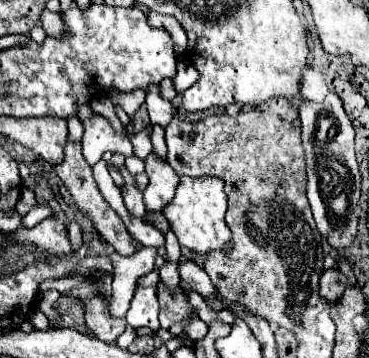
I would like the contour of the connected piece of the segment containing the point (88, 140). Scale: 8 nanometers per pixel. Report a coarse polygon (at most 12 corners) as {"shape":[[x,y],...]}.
{"shape":[[104,116],[84,124],[82,150],[90,164],[104,152],[132,156],[128,138],[116,136]]}

